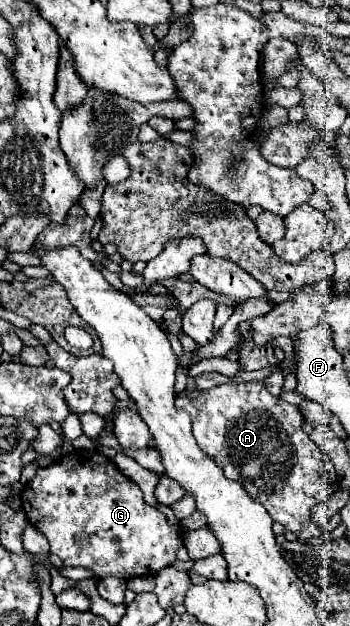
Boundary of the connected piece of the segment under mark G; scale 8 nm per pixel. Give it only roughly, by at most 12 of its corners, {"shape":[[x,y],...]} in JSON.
{"shape":[[97,449],[21,493],[53,555],[97,579],[157,575],[183,529]]}

